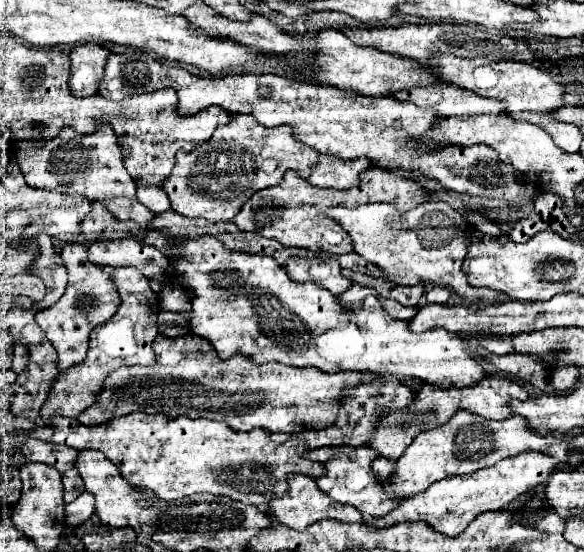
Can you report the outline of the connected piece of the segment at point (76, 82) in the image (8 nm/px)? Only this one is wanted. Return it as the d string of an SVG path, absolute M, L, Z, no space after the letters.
M80 44L70 52L70 88L74 96L86 98L98 94L108 54L110 50L100 44Z

